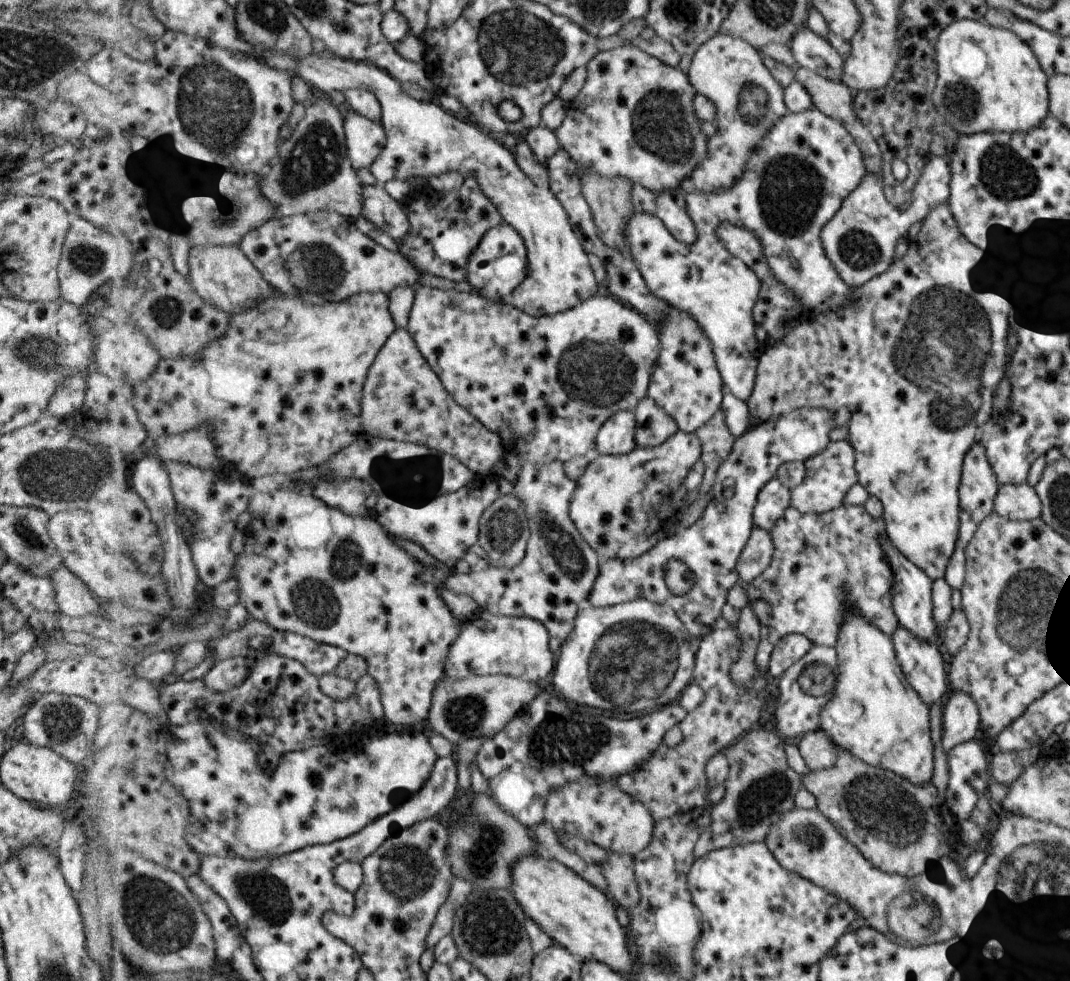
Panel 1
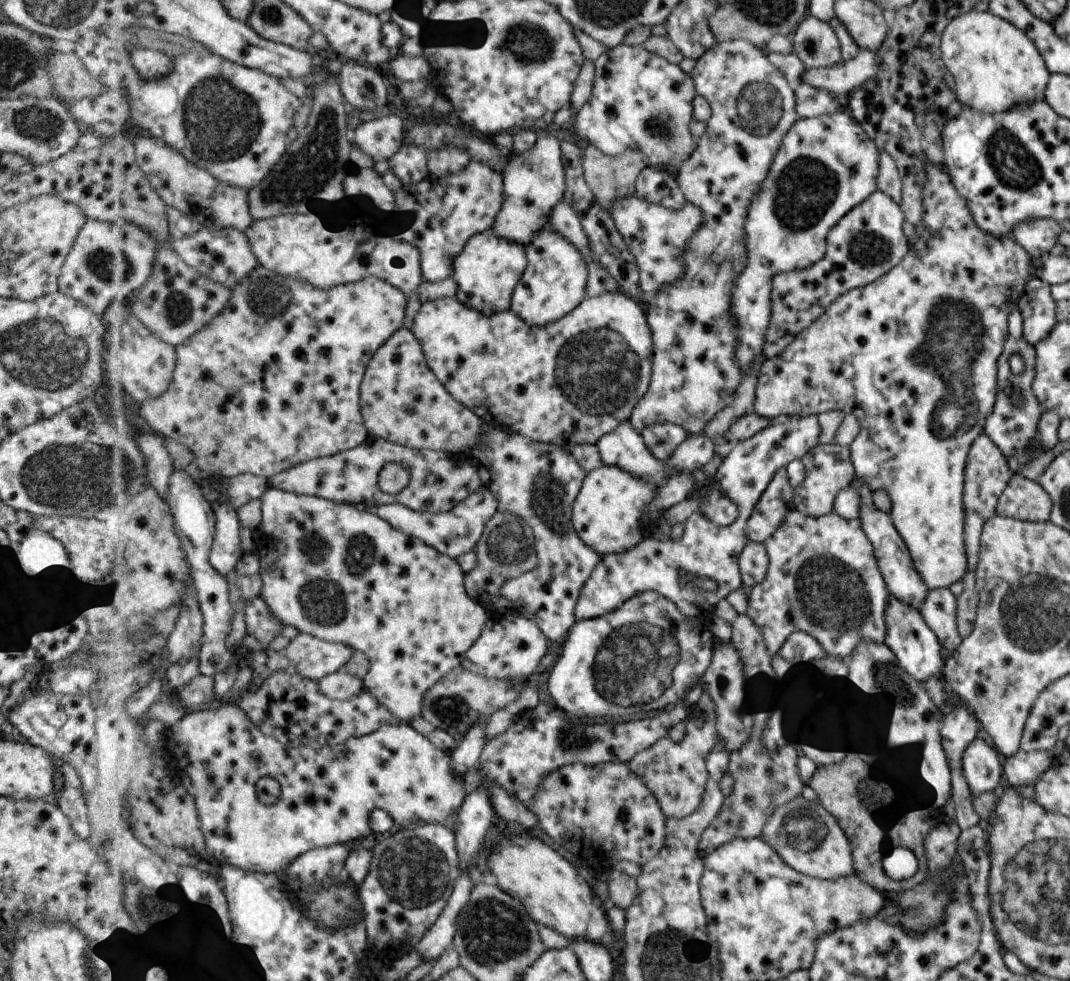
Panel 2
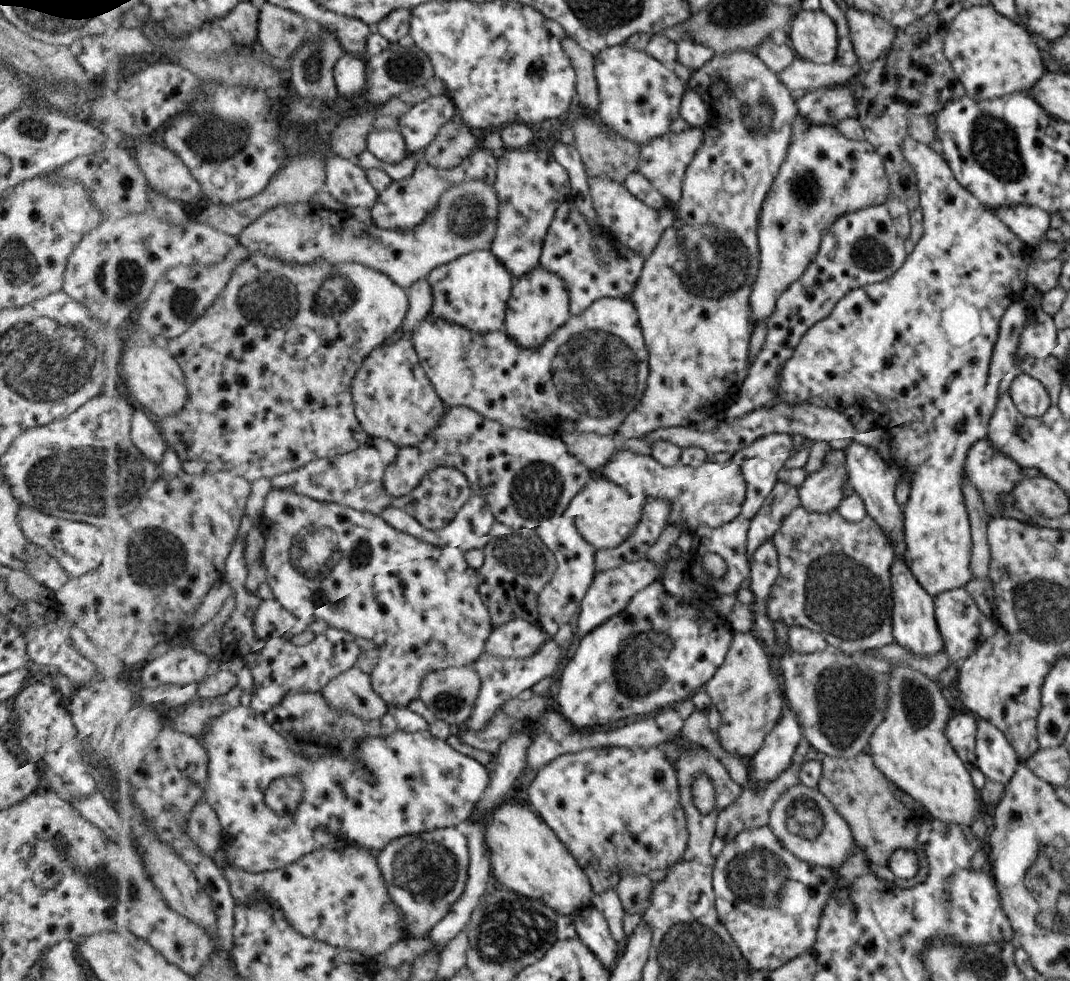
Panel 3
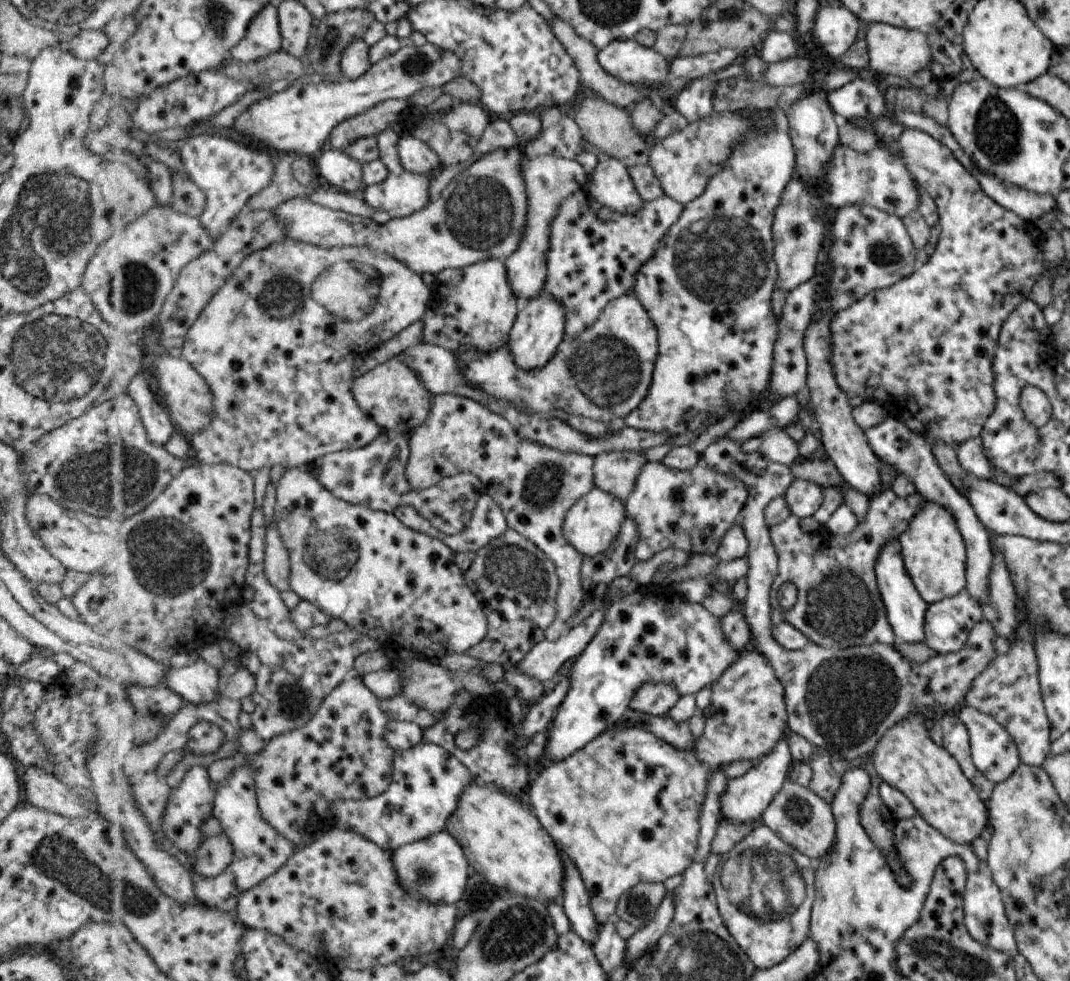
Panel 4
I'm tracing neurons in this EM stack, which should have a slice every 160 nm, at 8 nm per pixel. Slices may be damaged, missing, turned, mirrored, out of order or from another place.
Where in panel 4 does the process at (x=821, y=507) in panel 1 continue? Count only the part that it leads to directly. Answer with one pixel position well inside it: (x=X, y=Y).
(x=802, y=497)

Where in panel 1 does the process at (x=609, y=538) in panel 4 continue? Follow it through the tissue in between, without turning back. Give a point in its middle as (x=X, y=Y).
(x=624, y=506)

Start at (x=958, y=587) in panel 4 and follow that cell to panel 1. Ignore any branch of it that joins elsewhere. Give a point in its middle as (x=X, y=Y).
(x=916, y=355)

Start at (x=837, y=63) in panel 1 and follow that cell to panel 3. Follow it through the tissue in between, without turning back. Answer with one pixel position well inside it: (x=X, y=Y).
(x=813, y=36)

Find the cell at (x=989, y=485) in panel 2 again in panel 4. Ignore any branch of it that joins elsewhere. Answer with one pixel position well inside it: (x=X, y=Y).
(x=969, y=454)

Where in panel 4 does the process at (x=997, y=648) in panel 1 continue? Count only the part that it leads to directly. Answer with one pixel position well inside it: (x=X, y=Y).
(x=1062, y=588)

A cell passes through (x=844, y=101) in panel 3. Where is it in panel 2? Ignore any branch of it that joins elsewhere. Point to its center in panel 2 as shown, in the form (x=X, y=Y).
(x=810, y=102)

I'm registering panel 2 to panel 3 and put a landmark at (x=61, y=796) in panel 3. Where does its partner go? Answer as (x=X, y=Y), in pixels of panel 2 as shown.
(x=54, y=799)

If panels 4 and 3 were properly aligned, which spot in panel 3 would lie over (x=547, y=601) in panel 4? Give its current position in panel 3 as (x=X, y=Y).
(x=554, y=598)

